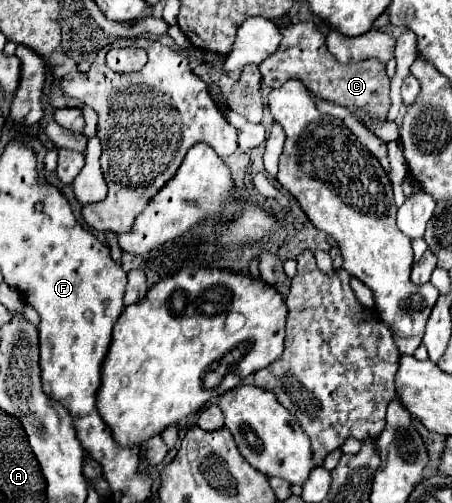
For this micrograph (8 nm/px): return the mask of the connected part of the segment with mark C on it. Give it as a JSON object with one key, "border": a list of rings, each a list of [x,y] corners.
{"border":[[[299,22],[281,30],[281,44],[275,54],[271,54],[263,64],[259,64],[259,72],[263,82],[269,88],[279,88],[287,80],[301,80],[317,98],[329,100],[333,104],[345,106],[347,110],[367,110],[369,116],[385,118],[389,112],[389,76],[385,74],[385,64],[379,60],[365,60],[359,64],[343,66],[325,46],[325,36],[317,30],[313,22]]]}

